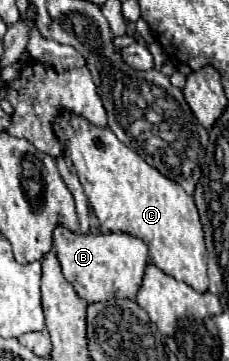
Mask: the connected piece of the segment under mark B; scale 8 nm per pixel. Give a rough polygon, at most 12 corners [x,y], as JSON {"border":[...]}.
{"border":[[57,224],[53,250],[87,302],[135,298],[147,244]]}

